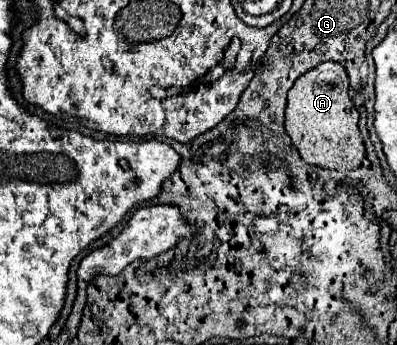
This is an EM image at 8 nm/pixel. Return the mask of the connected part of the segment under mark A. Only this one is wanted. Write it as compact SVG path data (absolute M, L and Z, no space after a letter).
M326 61L304 73L294 83L294 87L288 91L284 125L292 145L308 165L338 171L358 169L362 165L362 159L366 157L364 143L344 143L344 137L348 137L348 133L352 133L356 127L354 119L350 117L352 107L354 105L348 95L348 75L340 63Z

